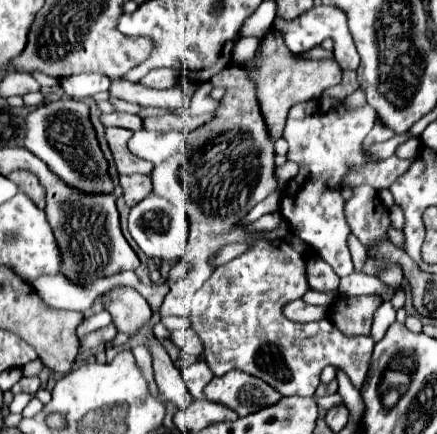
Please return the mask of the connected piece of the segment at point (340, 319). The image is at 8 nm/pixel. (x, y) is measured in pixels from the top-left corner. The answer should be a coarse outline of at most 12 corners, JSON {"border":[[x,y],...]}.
{"border":[[336,297],[328,319],[346,335],[370,335],[382,297]]}

